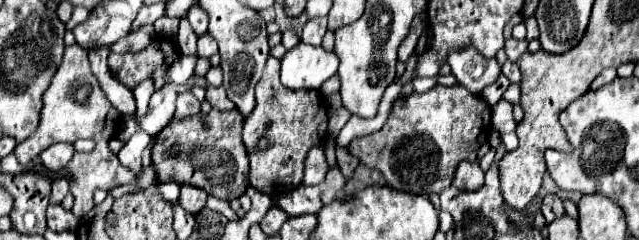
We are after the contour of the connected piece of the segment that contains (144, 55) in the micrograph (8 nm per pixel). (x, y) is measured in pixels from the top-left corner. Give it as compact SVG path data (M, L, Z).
M155 37L155 41L139 53L123 53L123 55L111 53L109 67L129 89L139 85L149 73L155 73L155 87L161 87L165 71L177 57L179 53L173 41Z

